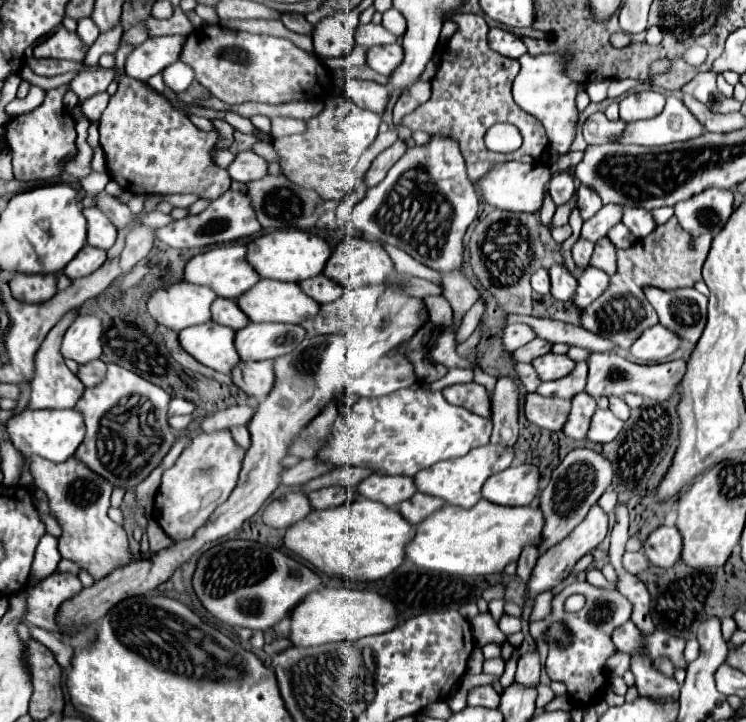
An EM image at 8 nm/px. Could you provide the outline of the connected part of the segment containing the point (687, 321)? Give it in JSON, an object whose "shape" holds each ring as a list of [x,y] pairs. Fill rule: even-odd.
{"shape":[[[646,287],[644,293],[666,329],[692,345],[698,343],[708,313],[708,299],[702,293],[698,293],[696,289],[660,291],[654,287]]]}

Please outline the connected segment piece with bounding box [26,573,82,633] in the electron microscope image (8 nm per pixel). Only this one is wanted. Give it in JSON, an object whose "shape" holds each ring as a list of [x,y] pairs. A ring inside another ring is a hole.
{"shape":[[[52,573],[38,587],[28,589],[28,613],[26,621],[46,629],[50,633],[58,633],[58,611],[60,605],[82,591],[78,577],[70,573]]]}

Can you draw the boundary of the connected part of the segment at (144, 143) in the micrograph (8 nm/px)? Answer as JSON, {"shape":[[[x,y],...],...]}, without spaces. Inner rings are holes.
{"shape":[[[122,75],[116,95],[100,117],[100,145],[106,153],[108,173],[116,183],[134,195],[172,195],[196,193],[216,199],[230,189],[230,175],[216,167],[210,159],[210,149],[218,141],[216,131],[200,131],[192,121],[176,111],[164,93],[146,83]]]}

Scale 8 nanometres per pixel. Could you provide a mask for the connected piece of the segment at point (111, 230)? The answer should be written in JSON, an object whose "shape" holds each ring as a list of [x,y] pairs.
{"shape":[[[96,207],[82,209],[86,221],[88,221],[88,245],[98,249],[110,249],[116,241],[116,227],[110,223],[106,215],[102,215]]]}

